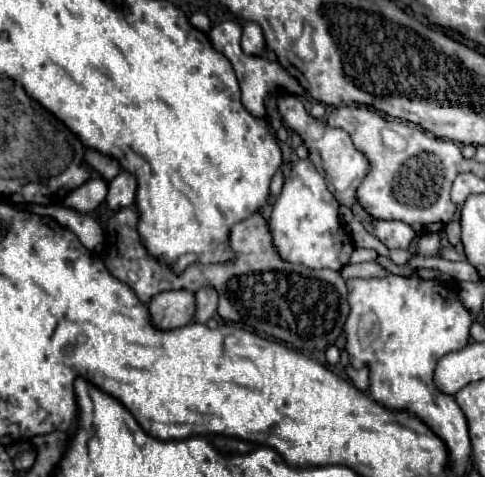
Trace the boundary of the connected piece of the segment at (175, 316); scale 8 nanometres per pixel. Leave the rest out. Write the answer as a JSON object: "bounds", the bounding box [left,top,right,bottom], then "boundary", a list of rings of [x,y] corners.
{"bounds":[148,290,194,330],"boundary":[[[188,290],[160,292],[148,304],[152,326],[158,330],[174,330],[192,322],[194,316],[194,294]]]}

